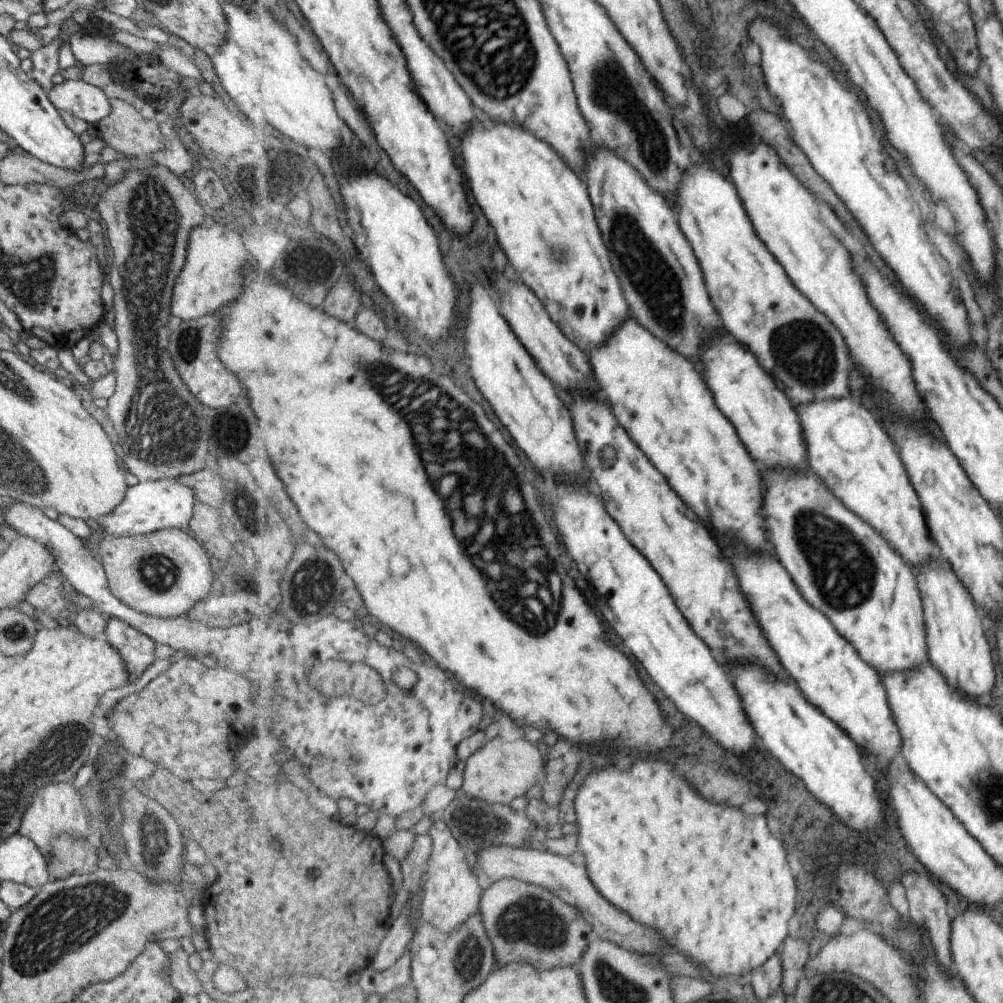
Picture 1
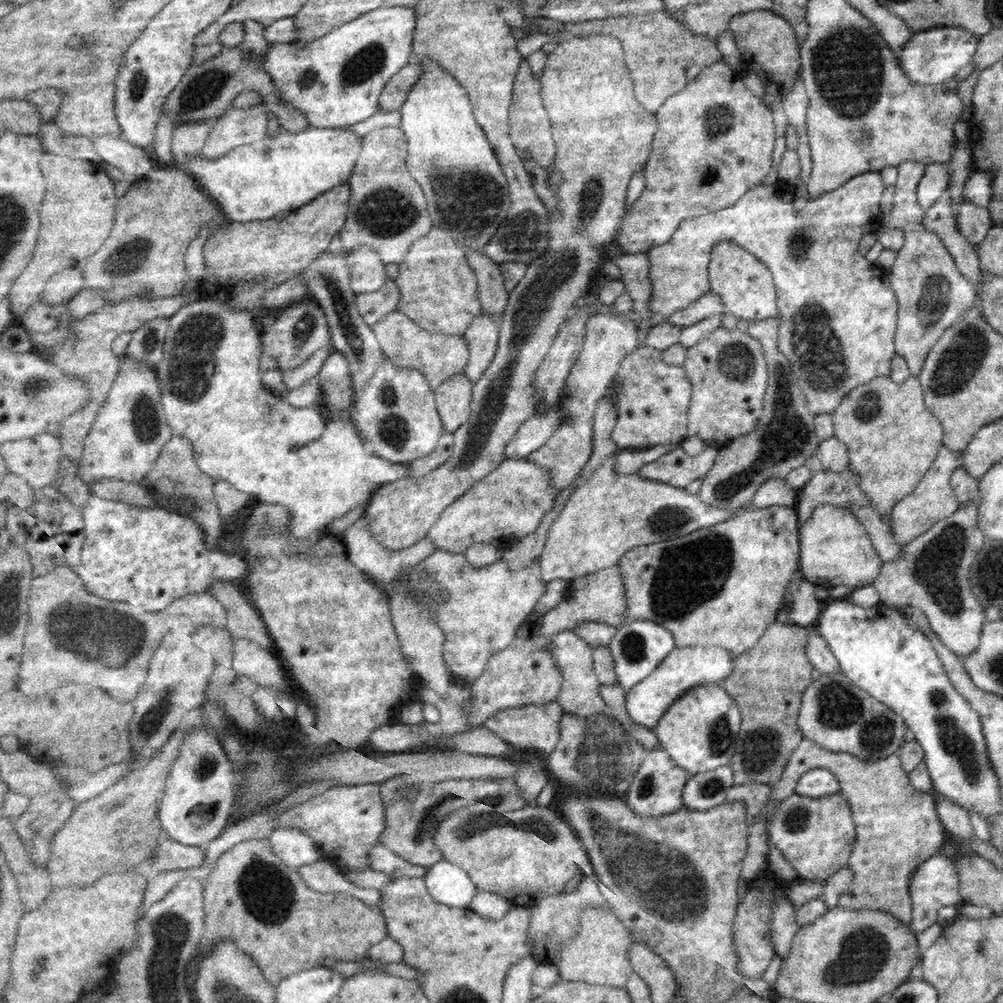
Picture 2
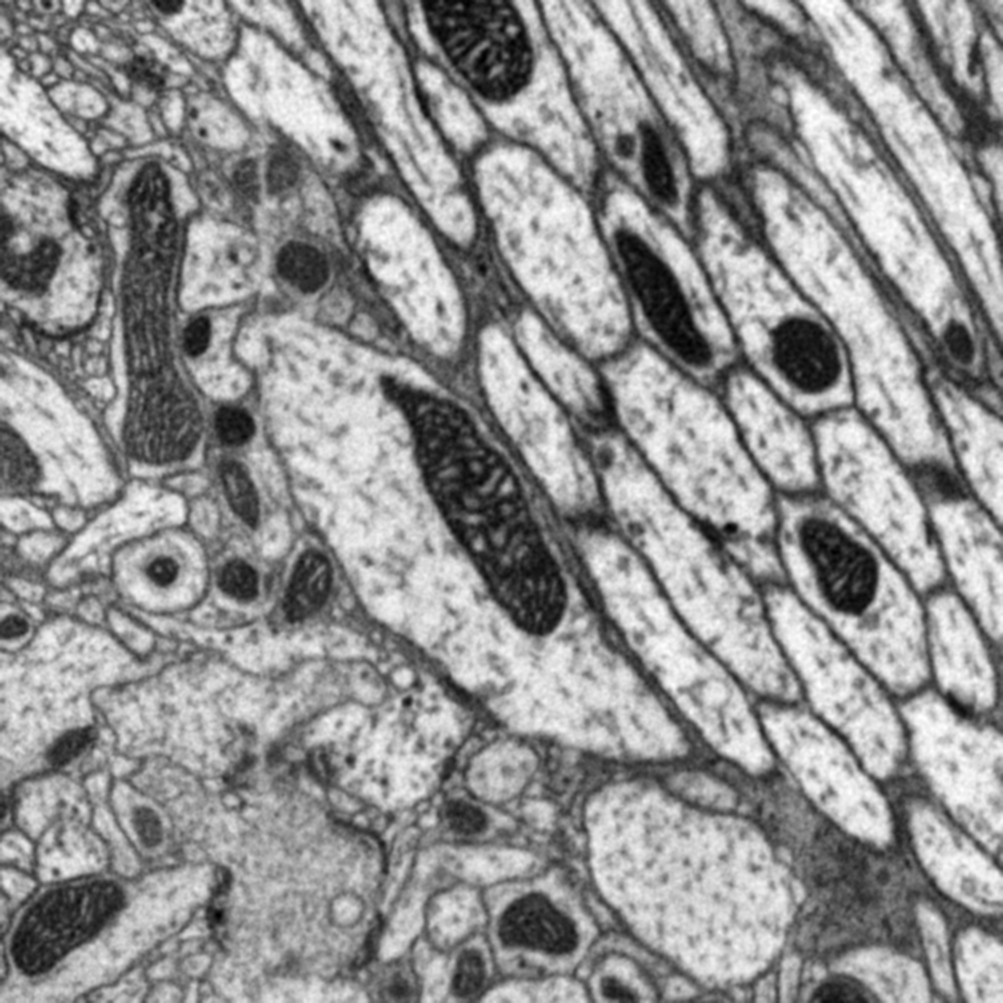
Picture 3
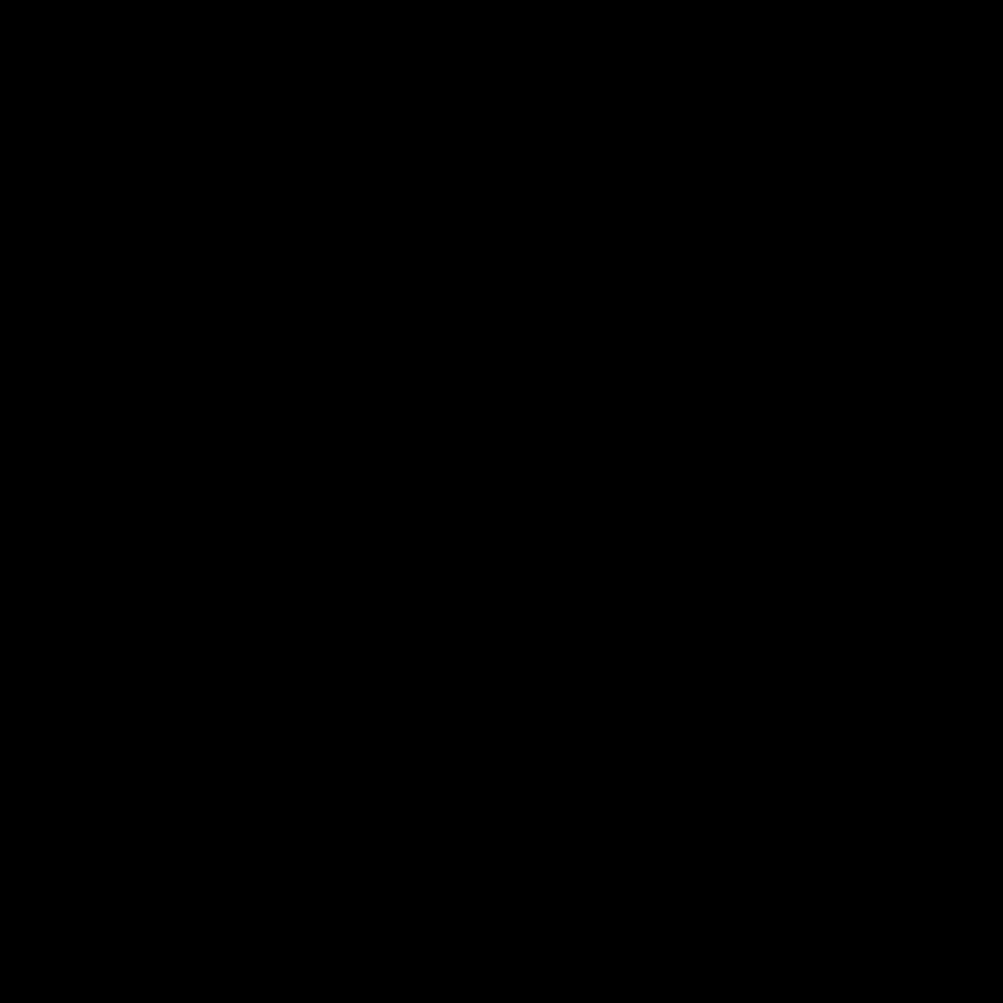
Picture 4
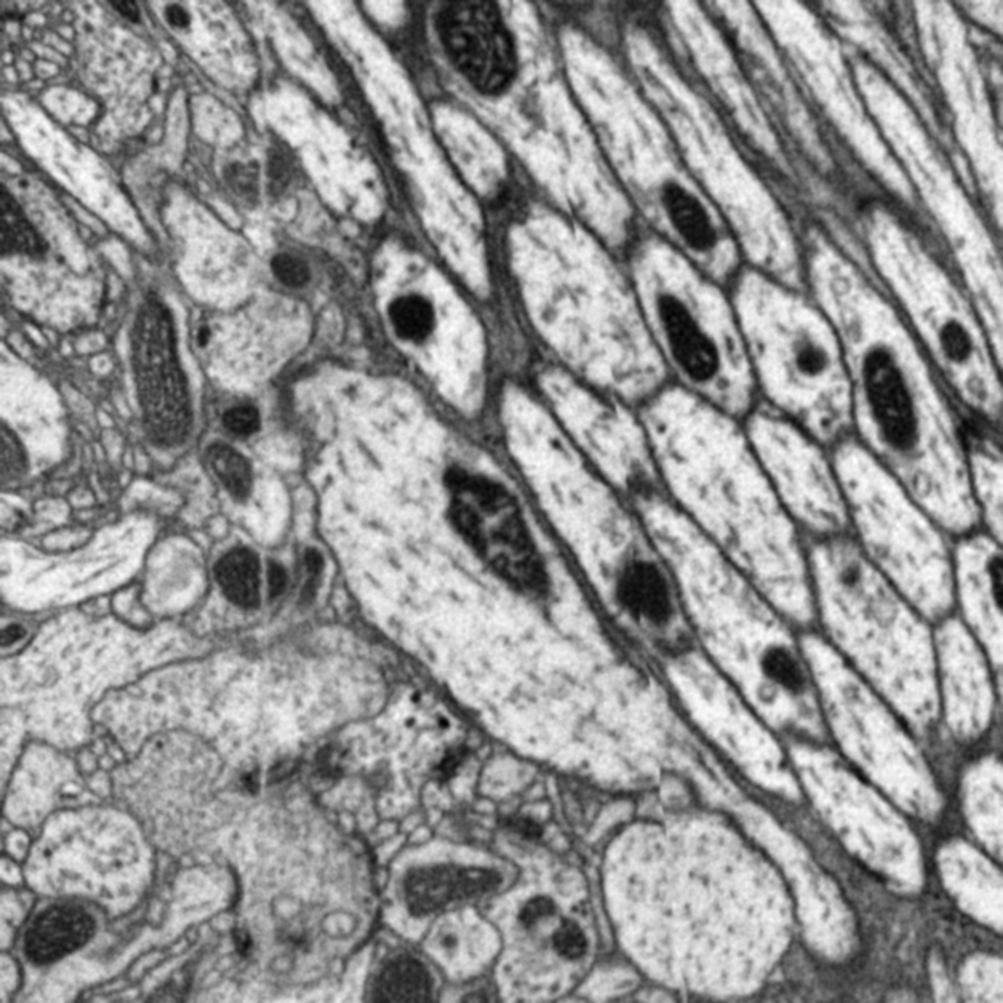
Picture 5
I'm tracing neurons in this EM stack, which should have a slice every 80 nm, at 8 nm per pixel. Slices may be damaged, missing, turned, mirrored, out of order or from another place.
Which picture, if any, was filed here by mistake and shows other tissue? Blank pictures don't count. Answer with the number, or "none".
2

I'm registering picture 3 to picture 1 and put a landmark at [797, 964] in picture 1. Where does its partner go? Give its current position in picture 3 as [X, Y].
[797, 964]

